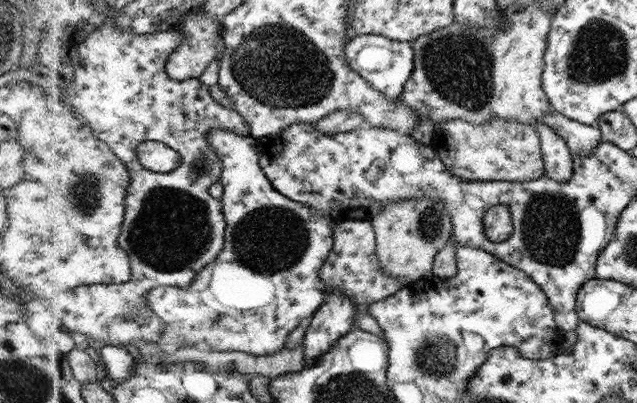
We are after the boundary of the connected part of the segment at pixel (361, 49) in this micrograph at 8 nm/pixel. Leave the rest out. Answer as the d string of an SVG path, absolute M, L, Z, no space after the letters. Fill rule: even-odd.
M355 35L347 45L348 63L381 94L392 102L400 102L404 87L415 71L415 54L411 43L394 40L384 35Z

